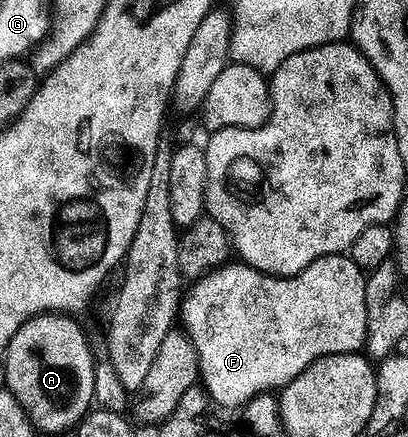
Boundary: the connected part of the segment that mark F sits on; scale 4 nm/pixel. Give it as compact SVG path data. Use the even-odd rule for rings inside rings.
M334 253L325 255L309 267L305 267L297 275L292 277L270 277L268 273L262 273L246 263L228 263L222 268L212 273L207 273L204 277L198 278L191 290L186 290L182 298L181 325L188 337L190 337L193 347L199 353L199 376L202 386L210 395L212 401L224 407L242 407L251 401L259 393L282 390L284 385L289 384L305 367L312 365L317 359L325 355L337 355L338 353L358 353L367 344L367 308L365 307L365 283L367 278L365 271L353 263L353 259L347 253Z

